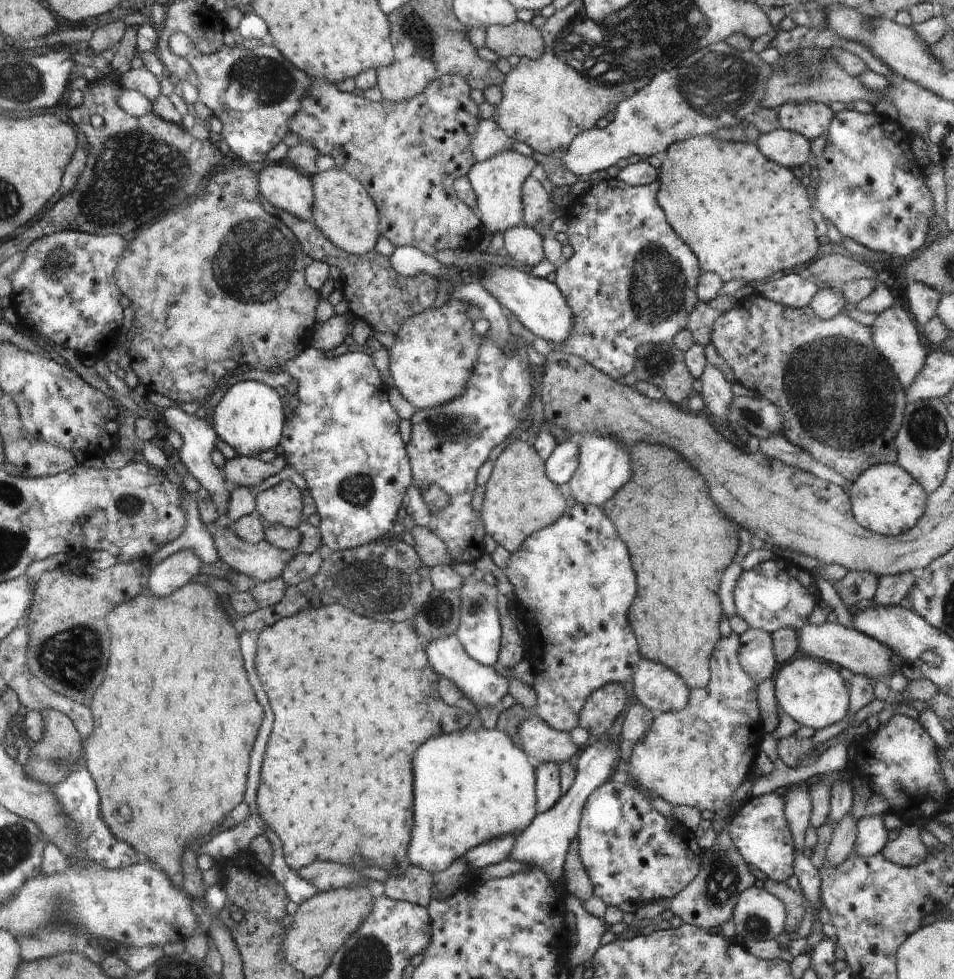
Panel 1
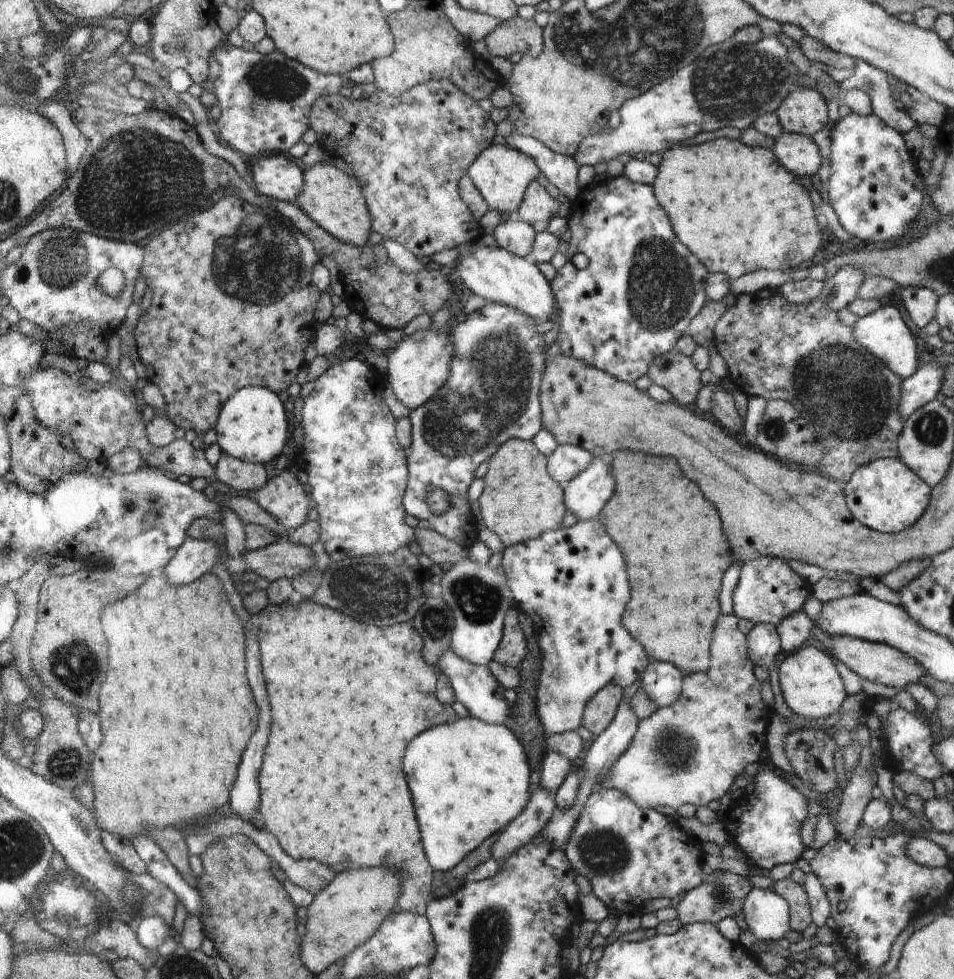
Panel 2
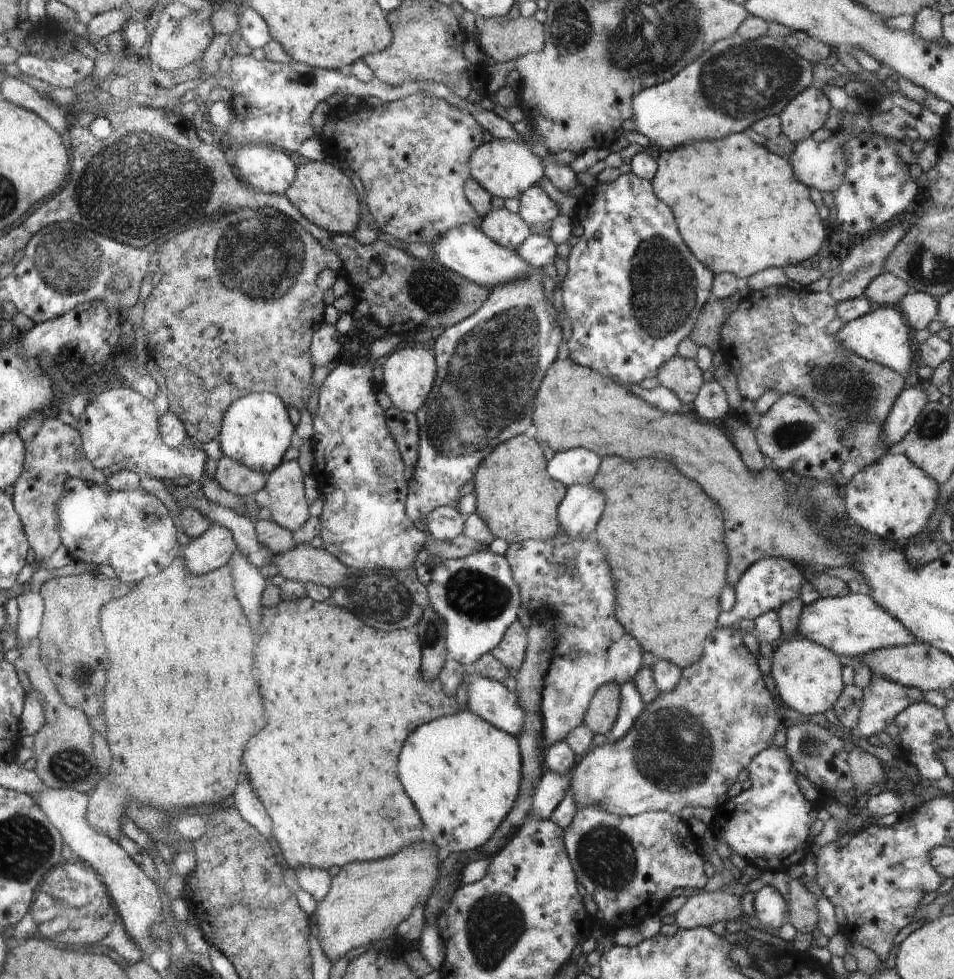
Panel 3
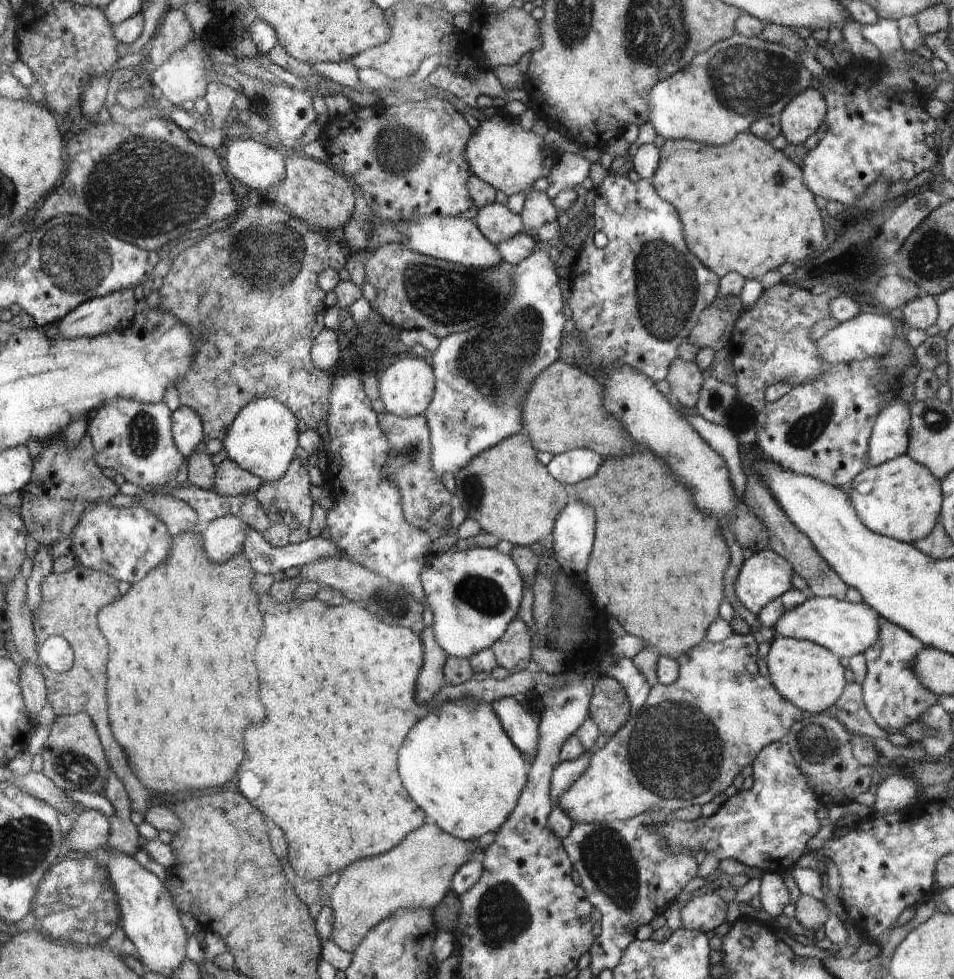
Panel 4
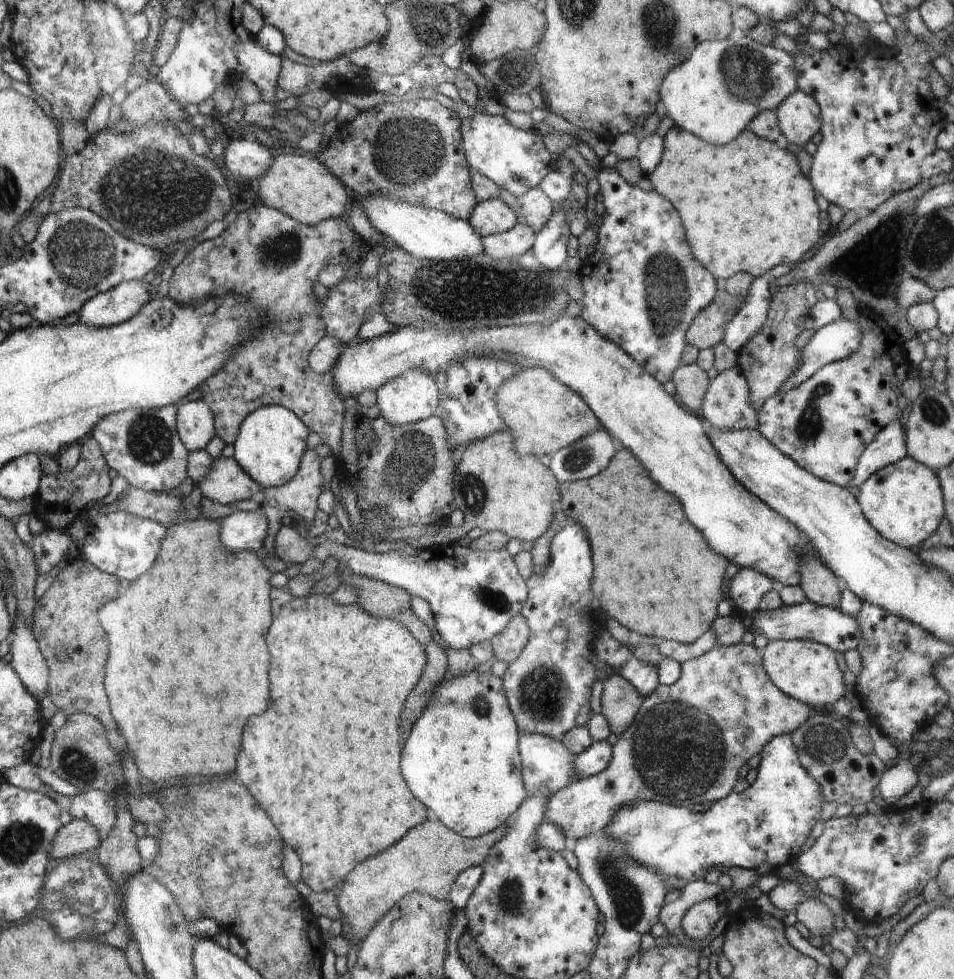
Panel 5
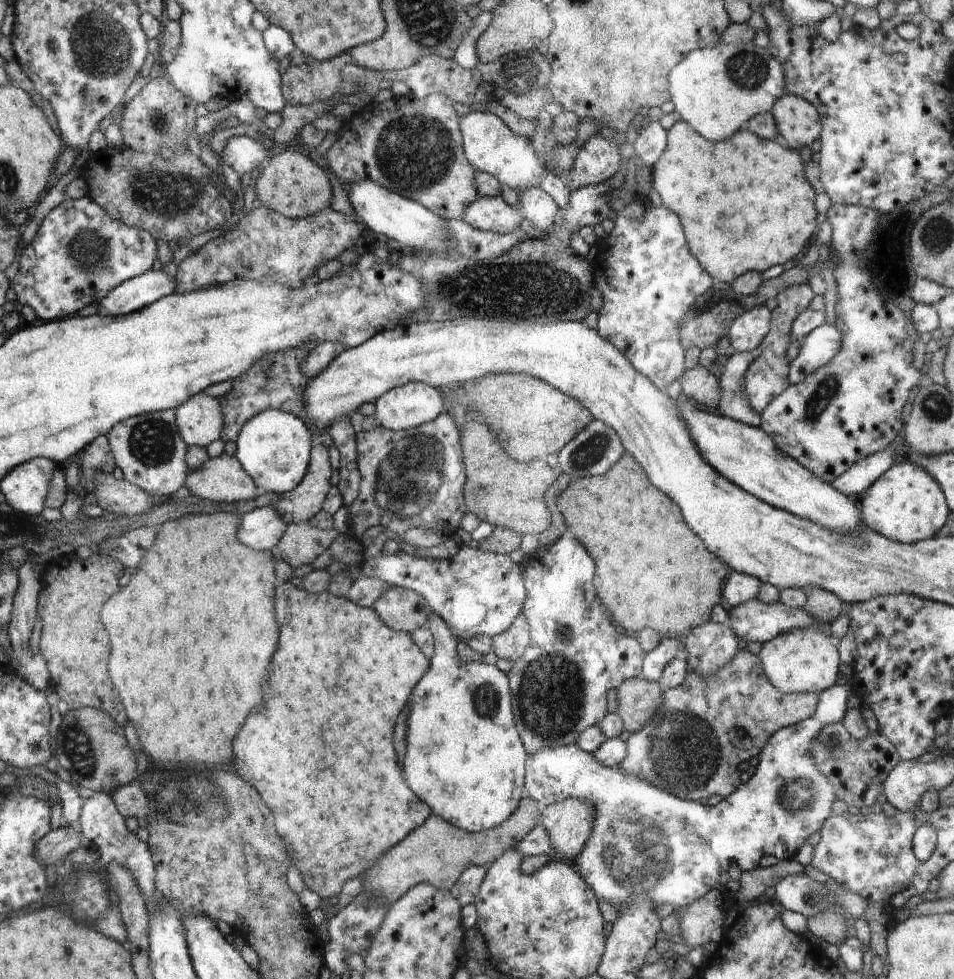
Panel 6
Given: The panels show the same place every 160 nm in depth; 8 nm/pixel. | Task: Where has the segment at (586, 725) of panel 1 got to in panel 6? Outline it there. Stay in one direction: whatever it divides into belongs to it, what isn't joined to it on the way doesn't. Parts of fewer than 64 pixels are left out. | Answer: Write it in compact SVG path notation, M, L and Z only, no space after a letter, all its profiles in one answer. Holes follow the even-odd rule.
M632 677L616 688L618 706L613 709L622 719L628 732L639 731L663 705L663 692L659 681Z

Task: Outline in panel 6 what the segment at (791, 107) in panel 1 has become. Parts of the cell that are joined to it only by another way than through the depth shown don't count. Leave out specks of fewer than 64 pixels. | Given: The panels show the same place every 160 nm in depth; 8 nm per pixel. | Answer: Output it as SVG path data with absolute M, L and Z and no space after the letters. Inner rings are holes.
M788 94L783 95L782 98L779 98L774 103L772 114L777 122L779 134L787 140L786 146L788 146L788 148L783 148L775 141L760 138L757 134L750 132L746 127L736 131L732 138L727 138L720 142L712 142L707 138L704 138L702 135L699 135L686 121L681 120L667 130L666 148L660 155L660 158L656 161L656 164L652 167L654 187L656 192L660 194L663 205L678 216L686 240L688 241L690 252L694 255L694 258L698 259L700 266L702 266L716 283L731 283L735 278L738 278L741 274L748 271L756 271L765 274L770 267L783 265L785 262L788 262L788 260L796 258L806 246L810 246L812 243L810 238L812 238L812 234L814 234L814 230L816 230L817 212L814 202L817 193L805 177L805 166L797 149L800 149L803 146L808 147L814 142L814 140L819 138L821 135L820 115L814 104L810 104L808 101L805 101L800 97Z

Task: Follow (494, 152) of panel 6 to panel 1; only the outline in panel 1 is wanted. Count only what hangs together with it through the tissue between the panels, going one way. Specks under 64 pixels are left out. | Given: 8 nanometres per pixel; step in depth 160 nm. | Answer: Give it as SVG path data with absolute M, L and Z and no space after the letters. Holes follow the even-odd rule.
M512 149L475 163L467 173L478 204L476 213L490 236L496 232L504 234L523 222L522 186L536 165L534 158L527 158Z

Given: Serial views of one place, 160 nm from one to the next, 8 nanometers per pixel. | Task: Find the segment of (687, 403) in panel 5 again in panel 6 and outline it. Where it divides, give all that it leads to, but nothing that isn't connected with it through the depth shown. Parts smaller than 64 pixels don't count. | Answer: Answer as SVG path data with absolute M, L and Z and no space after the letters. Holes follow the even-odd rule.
M698 364L686 369L679 378L682 395L690 398L698 406L715 411L721 399L719 378L712 375L706 367Z

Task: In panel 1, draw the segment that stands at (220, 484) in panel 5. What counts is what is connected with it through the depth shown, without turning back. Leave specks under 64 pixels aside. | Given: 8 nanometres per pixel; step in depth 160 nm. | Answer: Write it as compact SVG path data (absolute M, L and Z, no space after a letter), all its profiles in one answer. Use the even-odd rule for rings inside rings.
M229 454L223 468L223 477L237 487L253 487L286 468L285 458L277 456L273 462L262 462L254 457Z

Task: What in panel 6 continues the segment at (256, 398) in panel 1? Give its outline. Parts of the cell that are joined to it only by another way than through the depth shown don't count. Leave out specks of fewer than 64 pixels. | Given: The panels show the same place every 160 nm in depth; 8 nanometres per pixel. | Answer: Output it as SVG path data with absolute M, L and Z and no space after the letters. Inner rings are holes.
M266 409L246 422L238 433L234 455L259 489L284 495L297 488L309 472L310 432L297 415L278 409Z

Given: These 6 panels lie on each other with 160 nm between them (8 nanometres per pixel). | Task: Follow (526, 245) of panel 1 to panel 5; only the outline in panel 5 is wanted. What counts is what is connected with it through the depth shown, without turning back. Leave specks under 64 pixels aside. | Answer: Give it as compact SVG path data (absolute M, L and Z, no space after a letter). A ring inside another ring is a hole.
M500 199L480 202L467 222L484 238L507 233L517 225L517 212Z

